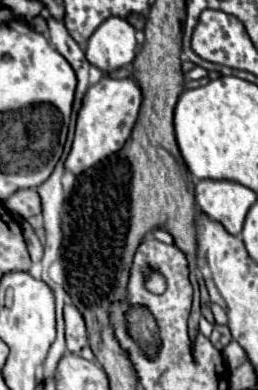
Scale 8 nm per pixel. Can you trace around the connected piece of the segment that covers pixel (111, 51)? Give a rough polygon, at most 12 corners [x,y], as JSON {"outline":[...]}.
{"outline":[[110,16],[90,36],[86,58],[104,72],[134,60],[134,26]]}

